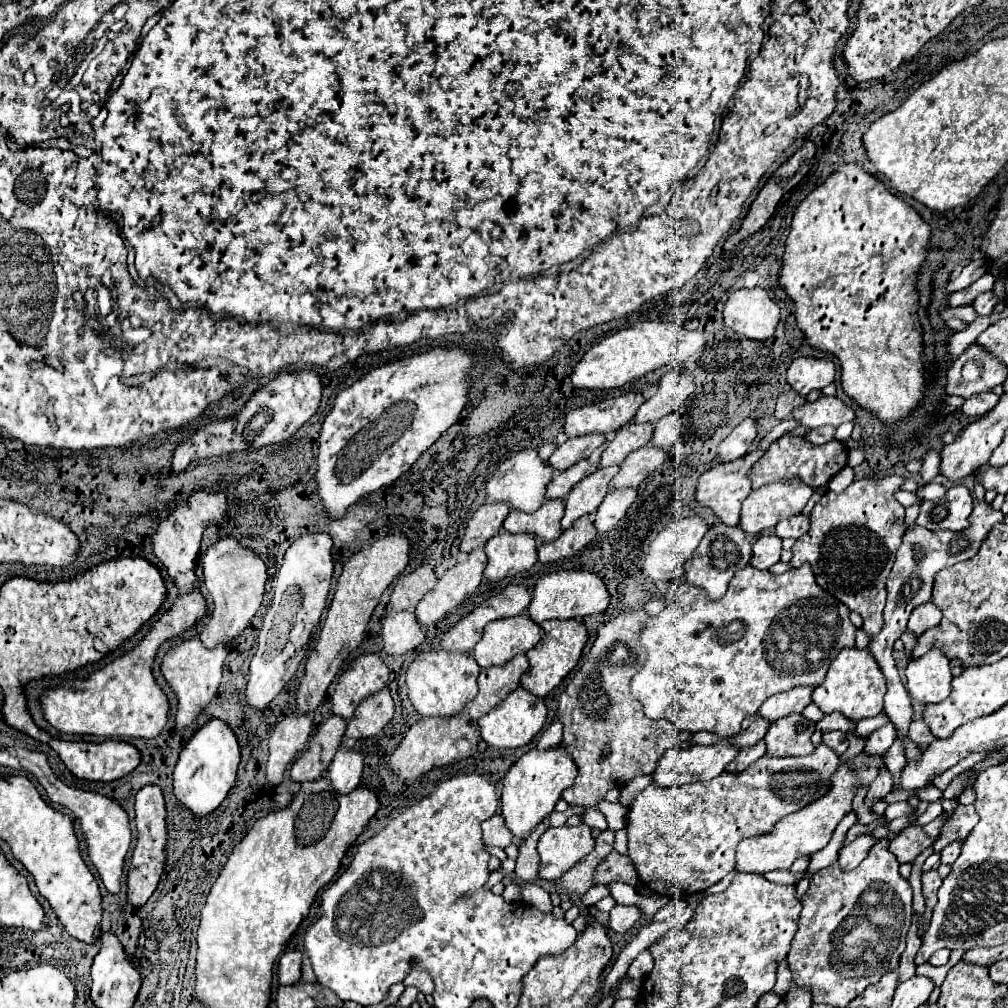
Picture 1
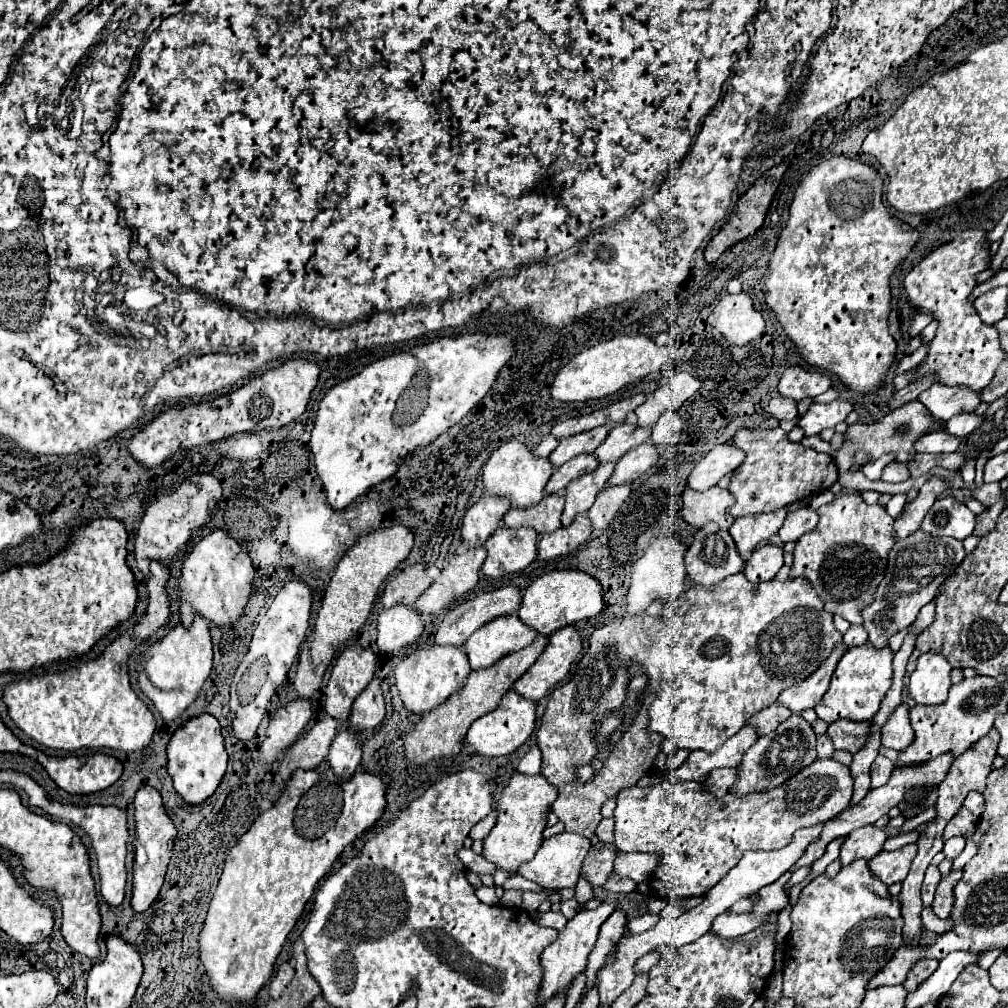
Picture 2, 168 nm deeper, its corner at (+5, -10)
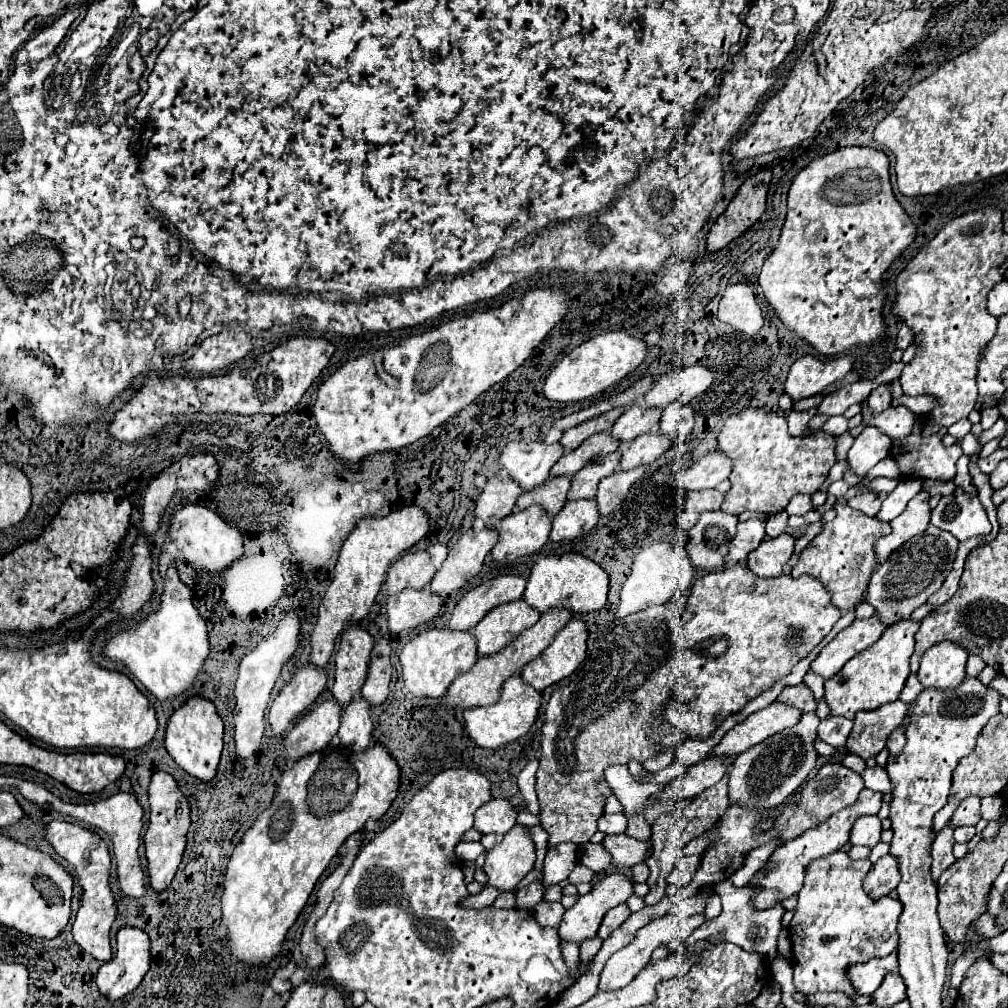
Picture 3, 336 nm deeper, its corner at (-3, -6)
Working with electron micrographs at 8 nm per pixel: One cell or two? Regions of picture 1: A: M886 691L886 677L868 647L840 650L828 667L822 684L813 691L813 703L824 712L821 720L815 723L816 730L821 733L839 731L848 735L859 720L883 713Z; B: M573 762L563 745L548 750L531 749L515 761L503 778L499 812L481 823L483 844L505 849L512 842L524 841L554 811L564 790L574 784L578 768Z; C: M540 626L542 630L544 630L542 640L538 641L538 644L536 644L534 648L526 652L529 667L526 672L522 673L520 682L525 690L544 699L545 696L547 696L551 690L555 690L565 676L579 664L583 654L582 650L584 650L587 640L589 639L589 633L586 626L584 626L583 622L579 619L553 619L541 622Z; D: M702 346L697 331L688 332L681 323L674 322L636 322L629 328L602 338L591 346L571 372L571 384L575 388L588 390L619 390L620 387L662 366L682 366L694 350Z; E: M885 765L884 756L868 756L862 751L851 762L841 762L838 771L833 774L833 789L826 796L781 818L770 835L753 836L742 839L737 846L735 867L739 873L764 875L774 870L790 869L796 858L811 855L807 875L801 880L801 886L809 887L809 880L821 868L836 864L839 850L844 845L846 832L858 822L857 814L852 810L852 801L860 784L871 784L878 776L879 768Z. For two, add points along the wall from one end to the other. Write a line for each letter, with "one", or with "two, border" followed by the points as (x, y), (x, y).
A: two, border (824, 715), (832, 711), (839, 711), (856, 723)
B: two, border (499, 811), (503, 817), (503, 823), (514, 841)
C: one
D: one
E: two, border (851, 809), (835, 826), (831, 837), (825, 845), (811, 855)

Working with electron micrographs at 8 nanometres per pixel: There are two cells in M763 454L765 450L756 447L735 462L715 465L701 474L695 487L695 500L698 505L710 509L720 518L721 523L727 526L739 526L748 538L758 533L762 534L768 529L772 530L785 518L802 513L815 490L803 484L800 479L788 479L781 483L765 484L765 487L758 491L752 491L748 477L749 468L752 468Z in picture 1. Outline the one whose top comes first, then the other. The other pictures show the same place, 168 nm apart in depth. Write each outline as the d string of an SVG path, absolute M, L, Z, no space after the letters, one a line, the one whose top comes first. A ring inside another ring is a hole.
M756 447L735 462L715 465L709 470L705 470L698 478L698 484L695 487L697 504L710 509L713 514L720 518L721 523L727 526L739 526L742 503L752 491L750 478L748 477L749 468L752 468L763 454L765 454L765 450Z
M788 479L781 483L765 484L758 491L751 491L742 503L739 528L749 537L773 529L779 522L802 513L815 489L803 484L800 479Z

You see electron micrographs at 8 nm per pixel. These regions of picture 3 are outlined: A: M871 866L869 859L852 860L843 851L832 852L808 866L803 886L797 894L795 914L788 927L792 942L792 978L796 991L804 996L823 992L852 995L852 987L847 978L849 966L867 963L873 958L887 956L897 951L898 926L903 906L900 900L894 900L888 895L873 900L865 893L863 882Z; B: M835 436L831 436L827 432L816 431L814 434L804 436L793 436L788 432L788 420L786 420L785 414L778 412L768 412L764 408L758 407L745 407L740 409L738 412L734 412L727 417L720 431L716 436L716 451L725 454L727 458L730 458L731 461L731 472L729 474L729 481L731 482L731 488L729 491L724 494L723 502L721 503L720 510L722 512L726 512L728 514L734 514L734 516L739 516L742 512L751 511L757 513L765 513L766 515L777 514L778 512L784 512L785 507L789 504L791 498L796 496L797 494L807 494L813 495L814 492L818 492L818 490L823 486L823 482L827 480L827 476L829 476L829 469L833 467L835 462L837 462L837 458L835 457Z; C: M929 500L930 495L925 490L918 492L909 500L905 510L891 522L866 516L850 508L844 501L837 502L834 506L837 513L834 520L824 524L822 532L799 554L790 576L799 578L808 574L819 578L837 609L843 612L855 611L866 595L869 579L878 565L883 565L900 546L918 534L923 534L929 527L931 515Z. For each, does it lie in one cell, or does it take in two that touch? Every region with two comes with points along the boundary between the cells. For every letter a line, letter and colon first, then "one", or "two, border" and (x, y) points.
A: one
B: one
C: two, border (889, 522), (889, 532), (880, 536), (873, 543), (873, 553), (878, 564)

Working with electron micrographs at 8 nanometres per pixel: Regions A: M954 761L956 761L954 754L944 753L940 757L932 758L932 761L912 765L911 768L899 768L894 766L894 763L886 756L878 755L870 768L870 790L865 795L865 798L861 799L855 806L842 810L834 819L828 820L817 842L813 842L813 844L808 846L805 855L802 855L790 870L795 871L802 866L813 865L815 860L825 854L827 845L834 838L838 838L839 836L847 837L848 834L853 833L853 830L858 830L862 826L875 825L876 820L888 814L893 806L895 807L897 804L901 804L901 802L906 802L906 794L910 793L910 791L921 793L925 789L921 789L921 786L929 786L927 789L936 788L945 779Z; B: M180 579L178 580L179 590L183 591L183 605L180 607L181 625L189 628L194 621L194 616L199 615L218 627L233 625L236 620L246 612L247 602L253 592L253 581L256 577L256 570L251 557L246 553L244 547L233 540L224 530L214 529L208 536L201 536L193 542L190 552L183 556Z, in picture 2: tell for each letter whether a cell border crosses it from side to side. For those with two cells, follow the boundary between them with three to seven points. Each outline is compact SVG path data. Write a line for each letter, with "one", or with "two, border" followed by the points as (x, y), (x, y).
A: two, border (895, 766), (888, 779), (882, 785), (870, 789)
B: one

